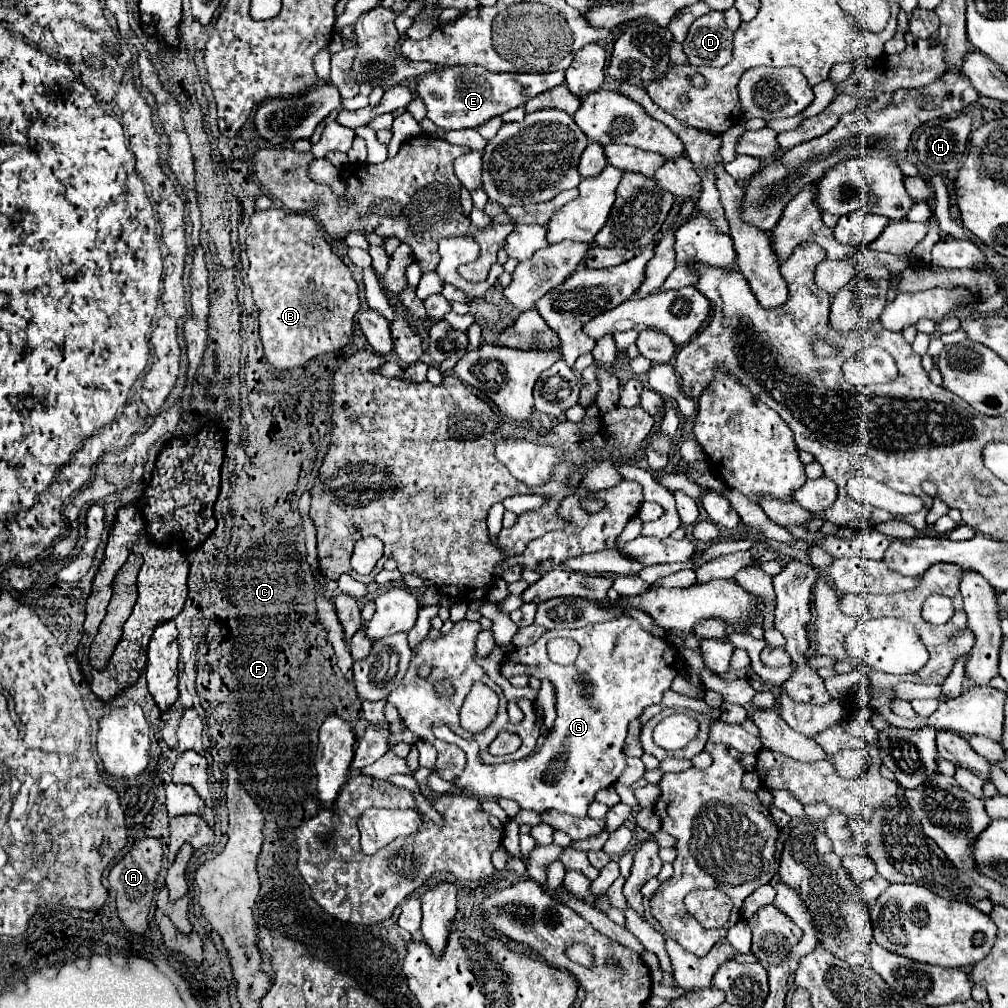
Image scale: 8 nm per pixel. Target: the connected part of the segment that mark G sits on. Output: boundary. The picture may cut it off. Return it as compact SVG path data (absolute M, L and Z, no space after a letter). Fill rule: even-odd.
M617 618L579 629L549 630L535 644L515 648L507 654L499 672L507 680L513 676L529 676L553 684L557 706L553 728L535 754L523 760L487 766L479 758L475 740L465 740L447 726L435 724L435 738L457 744L467 754L467 766L455 776L453 784L477 798L511 798L520 809L559 810L575 818L585 818L595 794L615 784L625 772L627 756L623 746L629 722L635 720L645 706L661 704L673 678L685 676L683 660L677 658L673 646L645 632L633 618ZM553 638L571 638L579 644L581 650L573 666L559 666L549 660L547 642Z

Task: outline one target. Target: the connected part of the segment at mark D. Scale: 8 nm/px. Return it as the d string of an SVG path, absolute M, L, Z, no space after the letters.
M711 10L697 18L683 42L683 50L693 66L725 66L731 62L733 32L725 24L725 14Z

